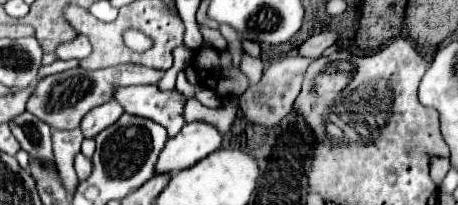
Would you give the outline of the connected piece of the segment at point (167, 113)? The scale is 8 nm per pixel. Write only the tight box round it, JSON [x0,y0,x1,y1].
[114,85,186,137]

